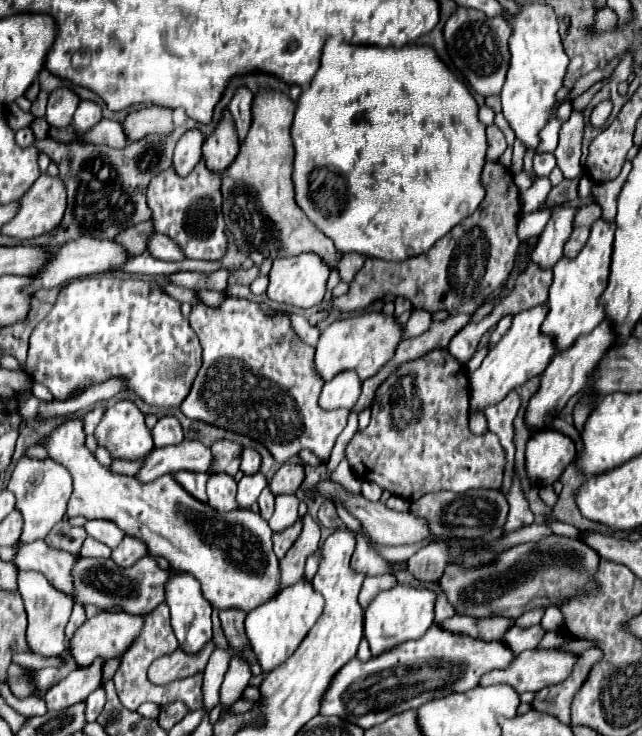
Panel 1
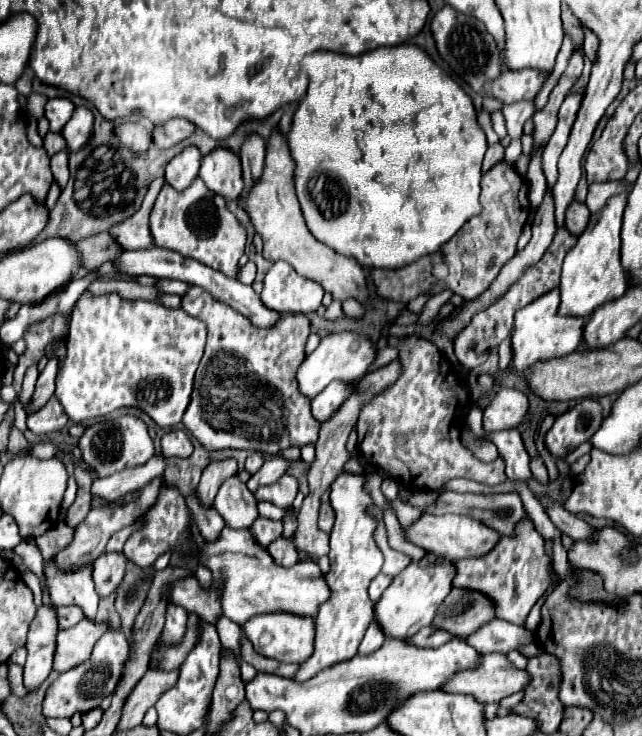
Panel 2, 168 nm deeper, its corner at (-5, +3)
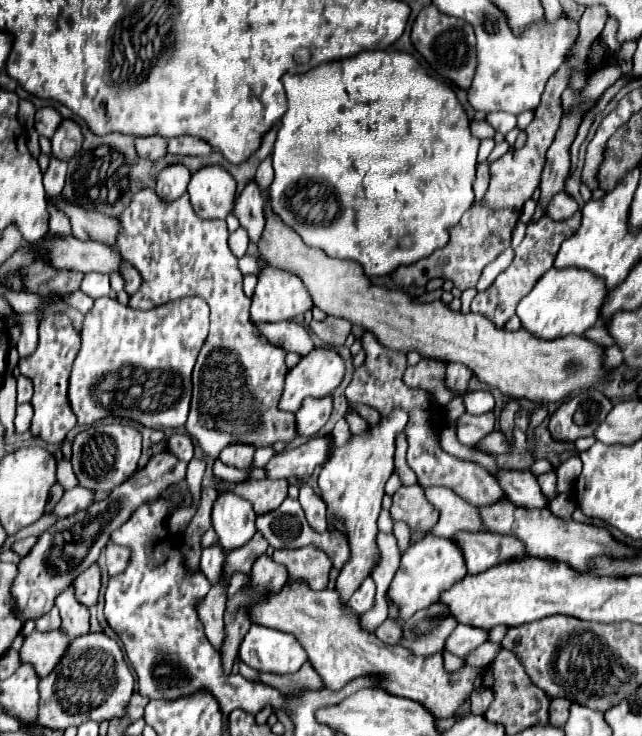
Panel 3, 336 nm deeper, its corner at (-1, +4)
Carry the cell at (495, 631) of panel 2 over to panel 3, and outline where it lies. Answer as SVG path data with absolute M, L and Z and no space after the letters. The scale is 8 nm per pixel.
M459 624L455 628L455 632L447 638L445 648L451 650L453 654L465 658L467 654L471 654L475 648L479 648L481 644L485 644L489 638L489 630L479 630L475 626L467 626L467 624Z

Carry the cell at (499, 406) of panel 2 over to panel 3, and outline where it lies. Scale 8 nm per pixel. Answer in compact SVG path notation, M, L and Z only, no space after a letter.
M485 412L481 416L463 414L457 420L457 436L459 436L459 442L465 444L465 446L475 444L477 440L481 440L483 436L487 436L493 430L495 420L497 420L495 412Z

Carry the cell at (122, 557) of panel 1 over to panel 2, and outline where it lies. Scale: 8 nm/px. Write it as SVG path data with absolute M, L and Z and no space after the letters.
M103 553L95 563L93 563L93 579L95 579L95 591L99 597L111 595L117 585L123 579L127 565L127 557L123 553Z

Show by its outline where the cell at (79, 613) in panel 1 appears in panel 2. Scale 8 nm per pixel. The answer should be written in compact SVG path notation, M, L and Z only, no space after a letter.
M71 605L69 607L59 607L57 609L57 619L59 619L61 629L69 629L83 619L83 613L81 613L81 609L71 607Z

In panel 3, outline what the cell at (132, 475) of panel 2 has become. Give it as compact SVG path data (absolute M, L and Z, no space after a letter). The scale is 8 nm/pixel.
M75 486L63 494L59 504L53 508L53 514L57 514L59 518L67 518L79 510L87 510L87 506L91 506L93 502L95 502L93 490L83 488L83 486Z

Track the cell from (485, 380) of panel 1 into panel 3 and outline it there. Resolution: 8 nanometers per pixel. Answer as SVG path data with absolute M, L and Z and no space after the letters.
M551 268L541 276L541 280L535 284L535 288L519 302L517 316L521 320L521 326L529 330L535 338L559 338L577 334L581 336L585 330L589 330L599 320L599 306L605 298L605 286L603 280L595 278L587 270L577 268Z

